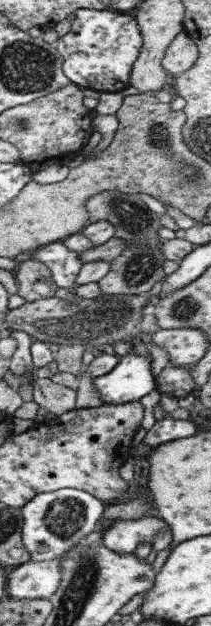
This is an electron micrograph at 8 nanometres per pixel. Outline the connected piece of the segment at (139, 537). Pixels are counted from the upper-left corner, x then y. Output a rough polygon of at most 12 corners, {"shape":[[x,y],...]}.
{"shape":[[156,515],[103,530],[103,547],[126,556],[168,525]]}

